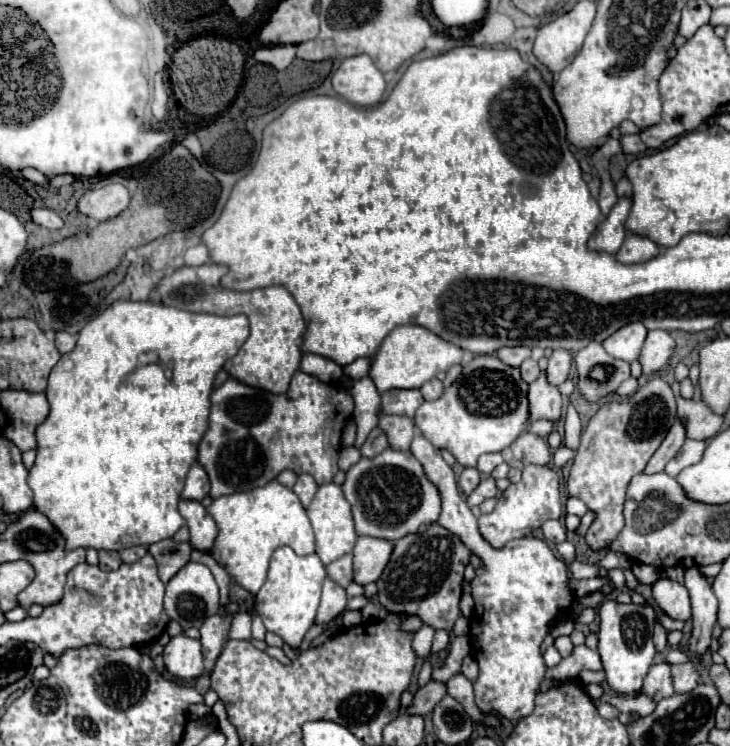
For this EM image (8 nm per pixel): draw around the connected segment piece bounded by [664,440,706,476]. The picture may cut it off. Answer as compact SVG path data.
M686 440L680 454L668 462L664 472L668 476L678 476L680 470L684 470L686 466L700 462L700 458L704 454L704 448L706 448L706 442L702 442L702 440Z

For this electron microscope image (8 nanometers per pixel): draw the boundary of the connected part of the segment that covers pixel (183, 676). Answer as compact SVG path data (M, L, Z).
M184 634L170 638L170 642L164 646L162 658L166 670L180 680L192 680L204 672L200 642L186 638Z

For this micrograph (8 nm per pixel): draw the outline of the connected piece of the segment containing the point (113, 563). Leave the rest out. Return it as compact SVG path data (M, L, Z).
M100 550L100 552L98 552L98 558L100 558L100 564L98 564L98 566L100 566L102 570L118 570L120 564L122 564L118 552L106 552L106 550Z

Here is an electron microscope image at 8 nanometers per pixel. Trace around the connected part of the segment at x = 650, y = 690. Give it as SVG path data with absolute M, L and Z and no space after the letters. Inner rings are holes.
M662 662L662 664L654 664L646 678L644 678L644 686L640 688L638 694L648 694L648 698L652 698L654 702L660 702L662 698L668 698L674 694L674 686L670 680L670 664Z

